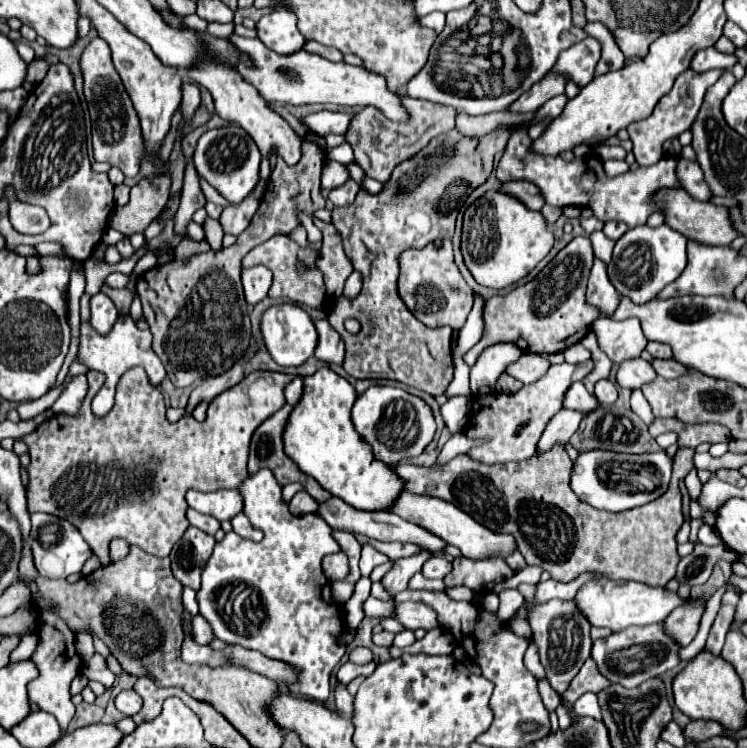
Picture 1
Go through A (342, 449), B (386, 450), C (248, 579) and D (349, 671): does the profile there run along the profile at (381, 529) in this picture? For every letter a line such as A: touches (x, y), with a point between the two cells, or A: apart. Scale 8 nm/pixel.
A: touches (357, 508)
B: apart
C: touches (325, 521)
D: apart

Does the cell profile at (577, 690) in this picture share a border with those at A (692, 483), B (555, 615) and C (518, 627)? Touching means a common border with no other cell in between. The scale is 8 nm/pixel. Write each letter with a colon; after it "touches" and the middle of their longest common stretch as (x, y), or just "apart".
A: apart
B: touches (575, 676)
C: apart

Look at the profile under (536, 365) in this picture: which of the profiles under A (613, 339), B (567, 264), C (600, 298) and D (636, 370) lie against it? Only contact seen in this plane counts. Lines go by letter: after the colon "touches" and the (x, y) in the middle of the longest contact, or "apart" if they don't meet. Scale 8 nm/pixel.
A: apart
B: touches (533, 352)
C: apart
D: apart

